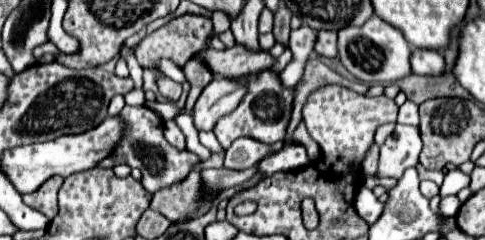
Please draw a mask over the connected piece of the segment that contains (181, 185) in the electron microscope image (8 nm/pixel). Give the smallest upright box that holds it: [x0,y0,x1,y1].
[151,171,209,221]

